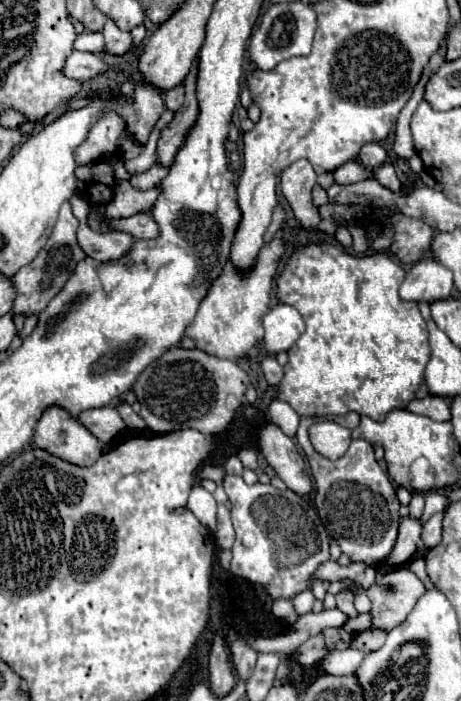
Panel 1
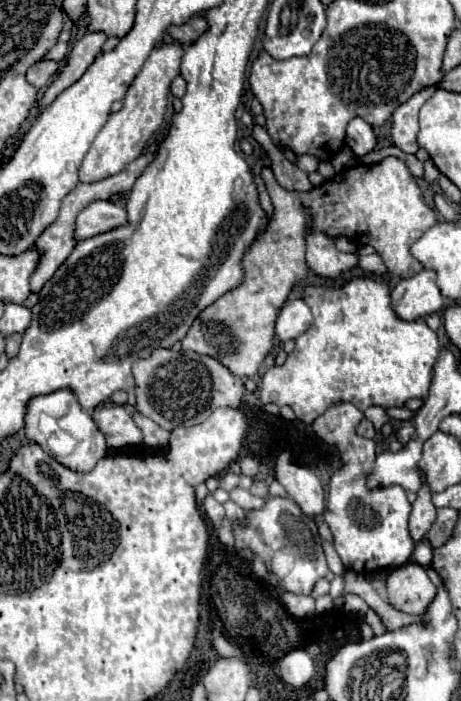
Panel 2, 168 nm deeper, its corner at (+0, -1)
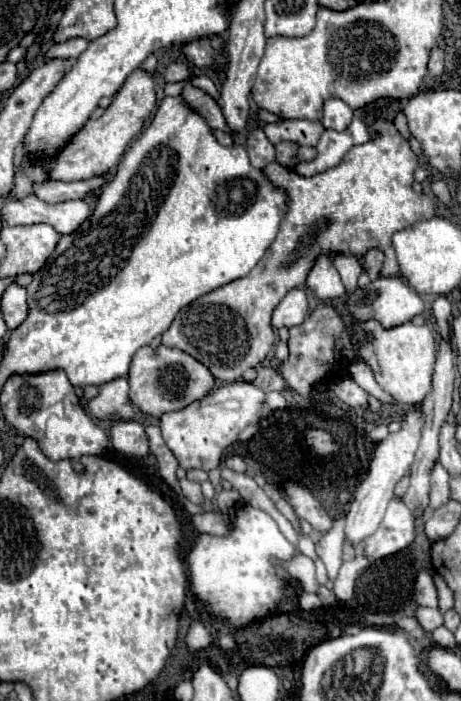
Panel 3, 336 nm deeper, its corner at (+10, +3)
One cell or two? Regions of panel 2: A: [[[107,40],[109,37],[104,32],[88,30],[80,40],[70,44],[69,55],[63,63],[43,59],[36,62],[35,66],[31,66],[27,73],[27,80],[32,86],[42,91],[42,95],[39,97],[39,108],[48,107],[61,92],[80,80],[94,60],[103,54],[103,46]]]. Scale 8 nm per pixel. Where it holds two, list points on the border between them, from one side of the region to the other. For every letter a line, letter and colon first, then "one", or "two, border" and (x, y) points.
A: two, border (62, 63), (59, 72), (42, 92)

